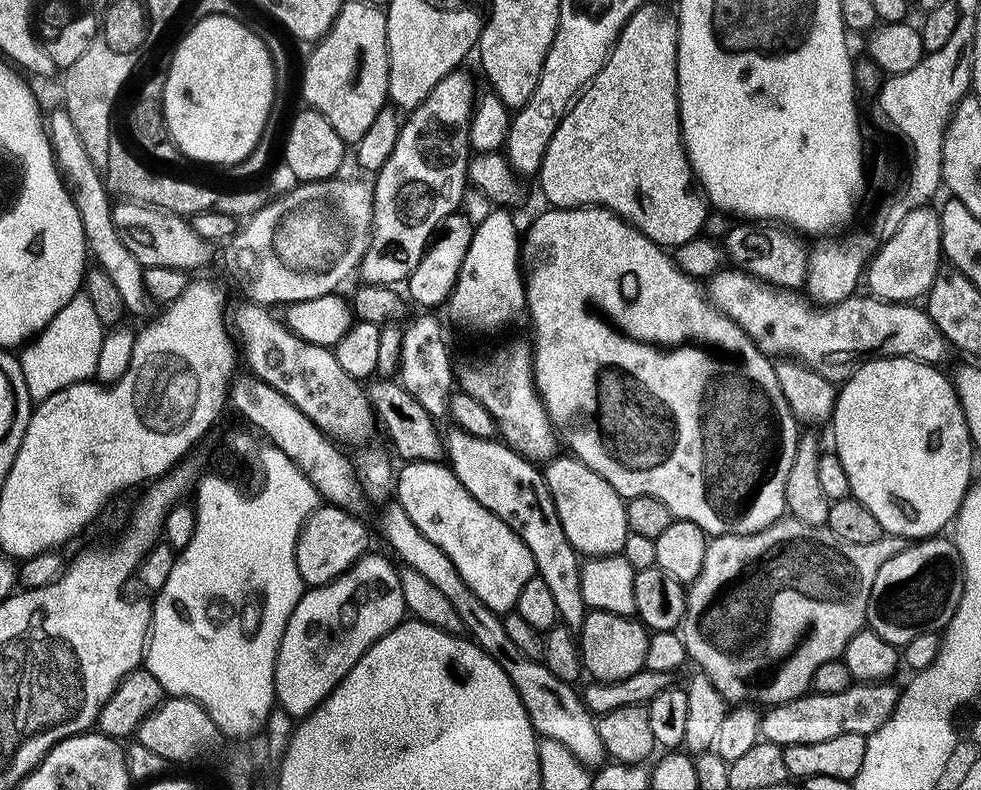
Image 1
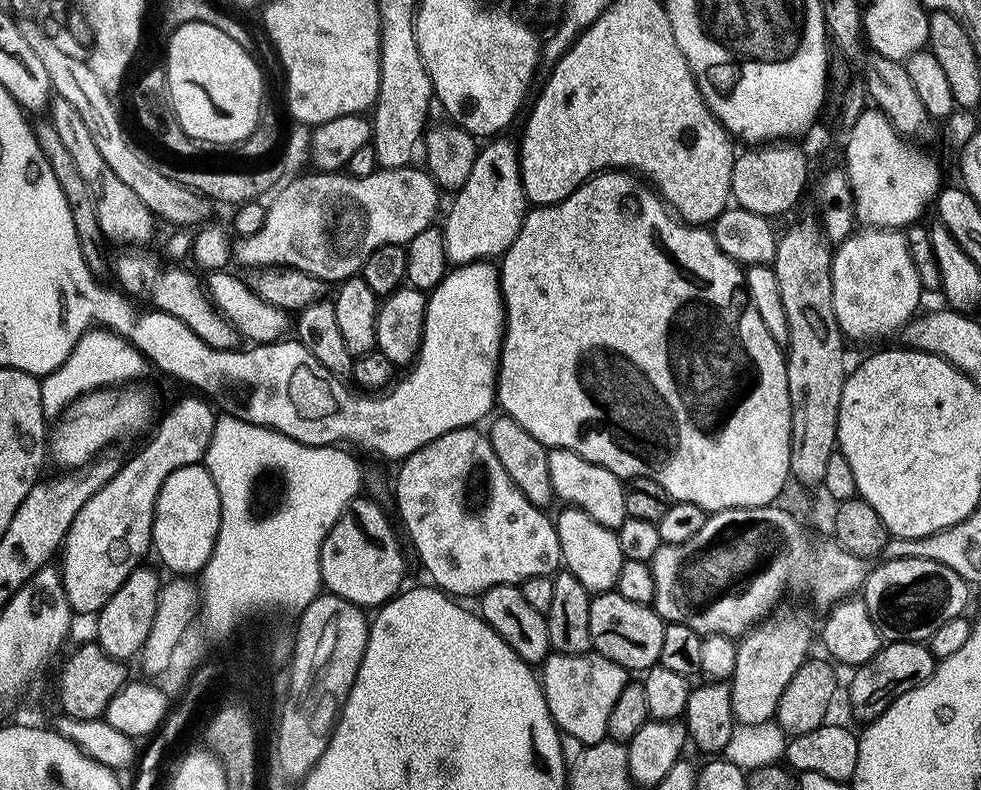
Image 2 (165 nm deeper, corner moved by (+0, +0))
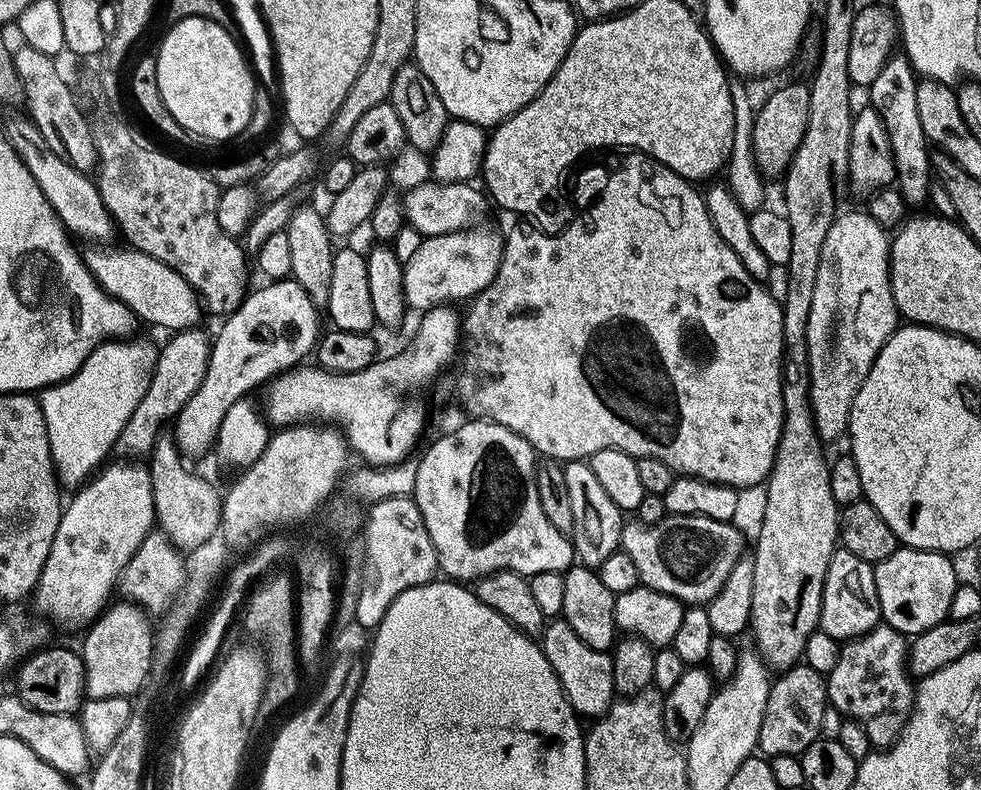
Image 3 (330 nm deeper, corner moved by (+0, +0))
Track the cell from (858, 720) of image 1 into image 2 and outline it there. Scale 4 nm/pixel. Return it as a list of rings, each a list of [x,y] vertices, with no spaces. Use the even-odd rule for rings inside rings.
[[[894,640],[885,643],[865,664],[859,665],[848,688],[852,712],[861,722],[877,720],[899,696],[914,686],[926,682],[934,674],[937,659],[927,643],[918,640]]]

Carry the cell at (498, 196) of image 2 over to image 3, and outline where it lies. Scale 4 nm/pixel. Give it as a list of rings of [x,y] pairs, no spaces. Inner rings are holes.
[[[484,226],[421,239],[414,258],[404,264],[404,297],[409,309],[417,308],[417,313],[423,314],[429,308],[456,302],[452,300],[468,302],[494,282],[504,253],[504,236],[492,228],[480,227]]]

